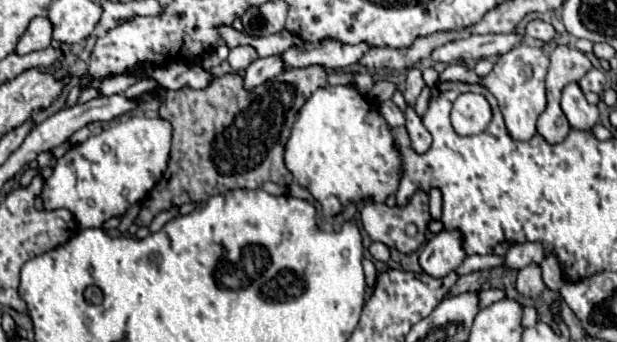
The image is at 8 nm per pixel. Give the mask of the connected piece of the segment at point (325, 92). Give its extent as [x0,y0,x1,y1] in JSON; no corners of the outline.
[284,85,400,215]

